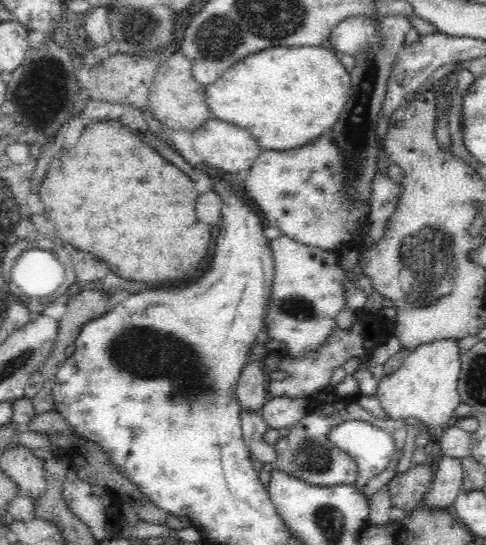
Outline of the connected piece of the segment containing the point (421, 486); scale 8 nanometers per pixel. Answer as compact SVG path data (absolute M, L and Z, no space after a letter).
M426 464L413 465L407 471L397 473L387 484L391 504L403 510L420 506L423 496L431 490L433 472Z

